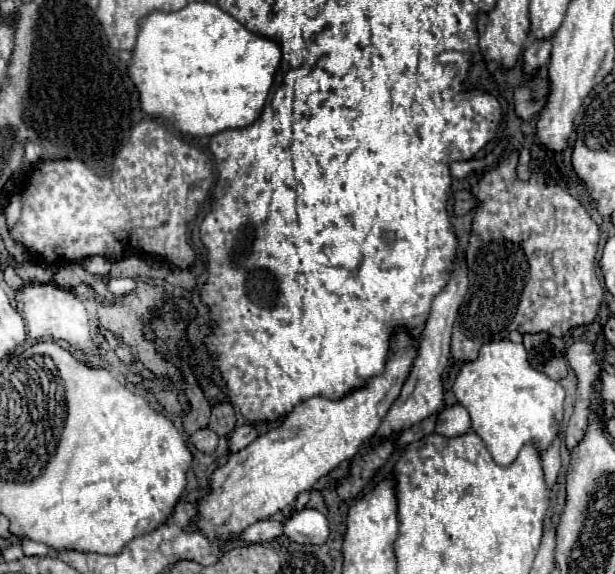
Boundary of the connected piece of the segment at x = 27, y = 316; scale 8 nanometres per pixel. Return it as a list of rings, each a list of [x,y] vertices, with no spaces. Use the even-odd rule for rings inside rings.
[[[32,281],[16,291],[16,301],[22,303],[22,317],[26,321],[28,335],[32,339],[52,337],[54,341],[70,343],[70,347],[80,351],[80,353],[90,353],[90,355],[98,353],[98,347],[90,335],[90,325],[88,325],[84,303],[78,297],[74,297],[72,291],[62,289],[62,287],[52,287],[50,295],[46,295],[46,305],[44,305],[44,295],[42,295],[42,305],[40,305],[40,283]]]

